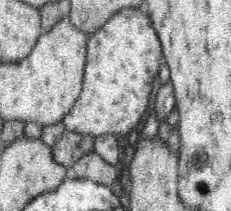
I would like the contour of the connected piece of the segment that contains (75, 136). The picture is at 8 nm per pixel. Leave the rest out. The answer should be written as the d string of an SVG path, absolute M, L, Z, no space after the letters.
M66 129L53 148L53 159L70 169L77 160L92 151L94 151L93 137Z

